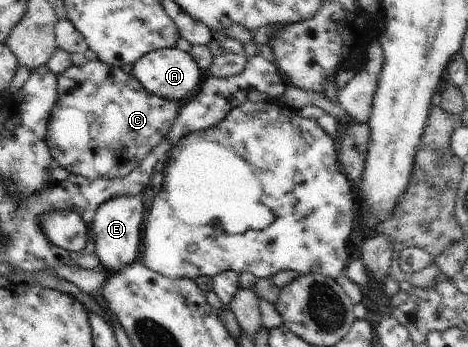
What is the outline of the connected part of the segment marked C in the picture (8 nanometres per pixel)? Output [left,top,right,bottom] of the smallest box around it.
[46,60,181,180]

